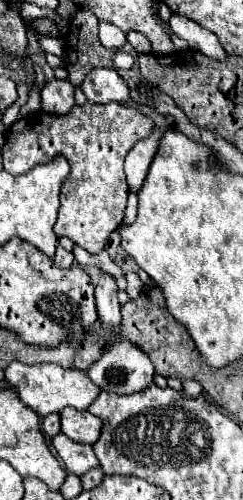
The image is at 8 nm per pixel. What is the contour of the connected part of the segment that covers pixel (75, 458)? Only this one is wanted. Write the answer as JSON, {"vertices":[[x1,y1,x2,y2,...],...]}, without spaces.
{"vertices":[[58,433,52,439,52,445,56,447,58,457,64,461,68,473,84,475,88,469,100,465,98,459,96,459,96,455,94,455,94,451,92,451,92,445,76,443,76,441,68,439,64,433]]}

